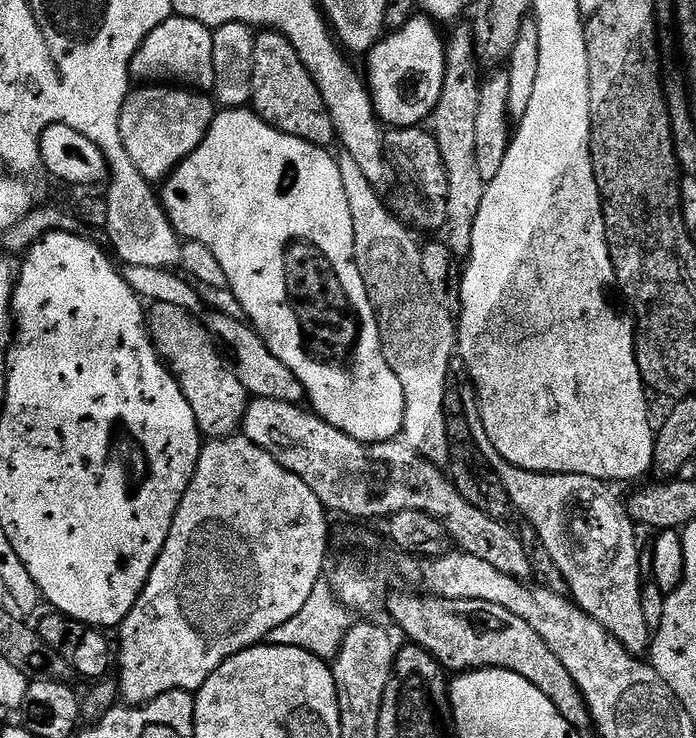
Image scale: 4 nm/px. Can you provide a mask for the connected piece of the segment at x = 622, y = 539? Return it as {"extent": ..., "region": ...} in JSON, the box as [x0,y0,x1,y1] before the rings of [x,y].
{"extent":[486,451,650,658],"region":[[[489,451],[486,456],[486,463],[489,468],[495,472],[497,478],[502,482],[502,486],[508,492],[508,499],[511,507],[516,508],[525,516],[527,523],[533,528],[538,534],[540,539],[540,545],[546,549],[550,554],[550,558],[554,558],[554,566],[558,566],[560,576],[562,577],[563,583],[568,584],[567,591],[570,593],[571,599],[574,603],[579,606],[584,613],[590,618],[594,618],[594,622],[598,622],[601,626],[612,635],[625,650],[631,652],[633,656],[640,658],[649,651],[650,648],[650,631],[646,624],[646,619],[643,618],[642,614],[642,575],[640,573],[639,558],[641,552],[641,545],[636,544],[636,532],[638,532],[637,525],[633,524],[631,518],[628,517],[628,509],[623,499],[619,500],[614,493],[611,492],[609,485],[602,480],[595,480],[589,476],[583,476],[582,474],[566,474],[565,472],[527,472],[521,468],[516,468],[510,462],[506,462],[494,451]]]}

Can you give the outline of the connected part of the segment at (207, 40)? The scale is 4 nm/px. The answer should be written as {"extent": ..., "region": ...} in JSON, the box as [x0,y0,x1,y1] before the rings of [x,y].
{"extent":[131,16,214,90],"region":[[[169,16],[162,26],[150,30],[150,34],[138,46],[132,59],[131,79],[148,86],[183,86],[189,90],[211,90],[214,86],[214,38],[213,29],[194,22],[194,18]]]}

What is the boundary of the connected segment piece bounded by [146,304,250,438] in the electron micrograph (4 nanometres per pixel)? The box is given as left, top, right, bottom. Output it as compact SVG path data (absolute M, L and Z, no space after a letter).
M152 304L147 309L146 316L149 321L176 320L176 324L169 328L164 324L158 325L156 329L153 327L150 339L157 356L163 360L164 367L178 382L190 410L194 412L201 433L208 438L227 438L233 435L240 427L250 397L212 343L208 329L195 315L182 310L182 306Z

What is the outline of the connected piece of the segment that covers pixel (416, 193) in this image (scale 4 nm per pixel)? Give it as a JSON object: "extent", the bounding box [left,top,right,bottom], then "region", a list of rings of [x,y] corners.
{"extent":[384,126,448,233],"region":[[[417,126],[385,131],[384,150],[395,179],[396,176],[400,179],[400,197],[397,198],[396,204],[394,203],[400,219],[413,229],[421,228],[424,232],[439,233],[446,218],[448,183],[438,142],[431,131],[423,132],[424,130],[423,127]]]}

